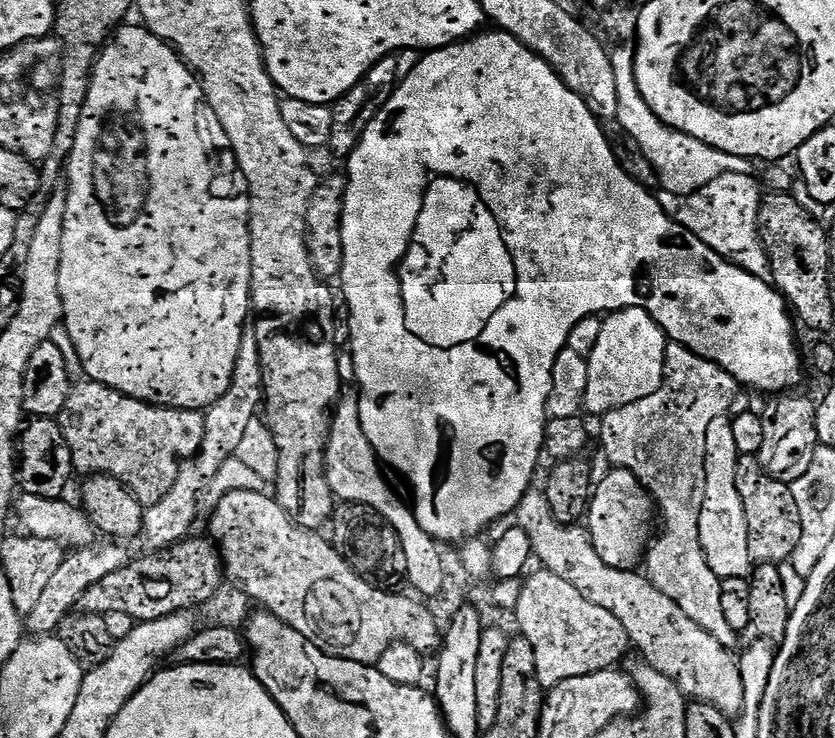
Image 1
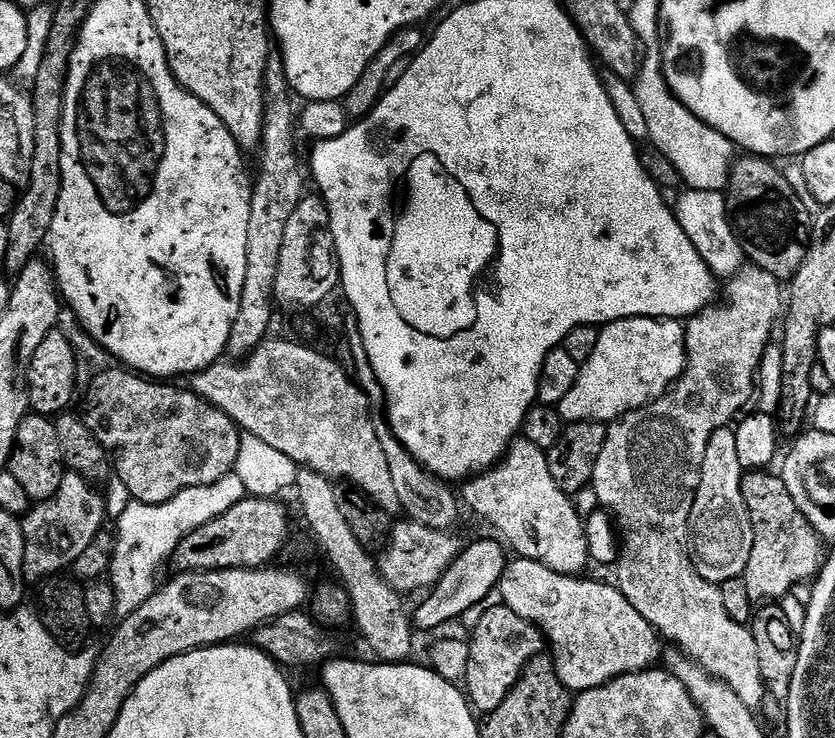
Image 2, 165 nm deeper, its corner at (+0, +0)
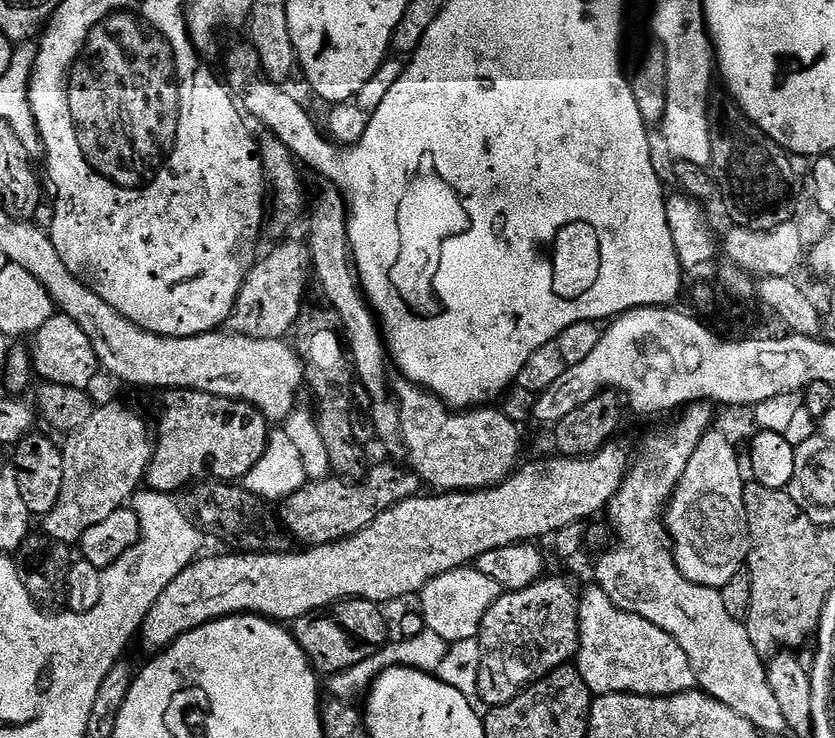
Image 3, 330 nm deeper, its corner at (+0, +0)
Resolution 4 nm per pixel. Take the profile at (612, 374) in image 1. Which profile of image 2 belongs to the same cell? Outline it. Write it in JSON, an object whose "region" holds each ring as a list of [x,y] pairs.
{"region":[[[635,316],[605,324],[600,328],[594,354],[580,365],[578,382],[574,382],[570,394],[566,394],[558,405],[560,417],[568,424],[576,424],[579,420],[619,420],[665,396],[683,374],[687,361],[684,324],[681,321]]]}

